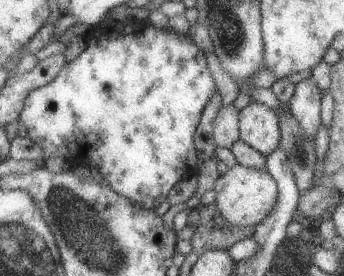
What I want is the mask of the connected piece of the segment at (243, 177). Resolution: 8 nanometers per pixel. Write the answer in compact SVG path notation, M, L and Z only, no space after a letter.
M238 163L228 167L223 174L219 174L211 192L215 192L214 206L221 217L227 220L228 224L246 228L259 224L271 212L277 198L275 182L265 169L253 170Z

